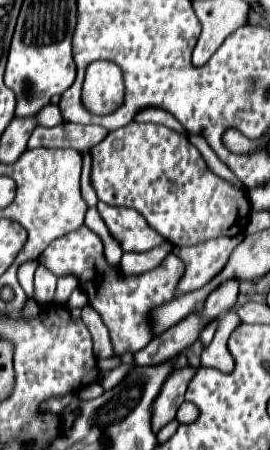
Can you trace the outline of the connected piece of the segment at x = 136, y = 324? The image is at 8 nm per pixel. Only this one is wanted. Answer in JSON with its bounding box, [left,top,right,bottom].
[42,226,184,354]

